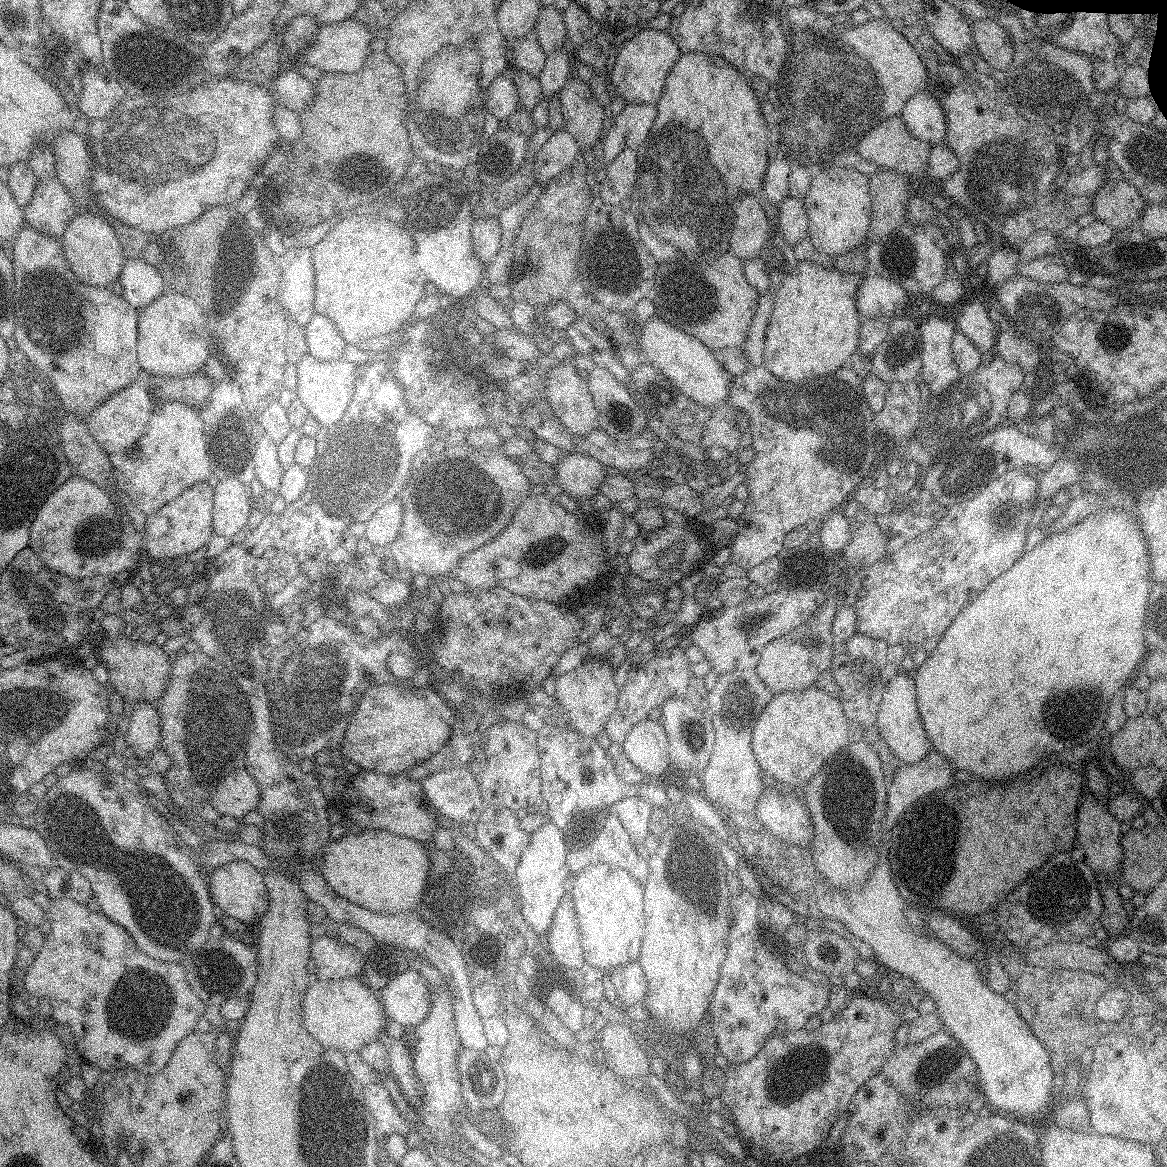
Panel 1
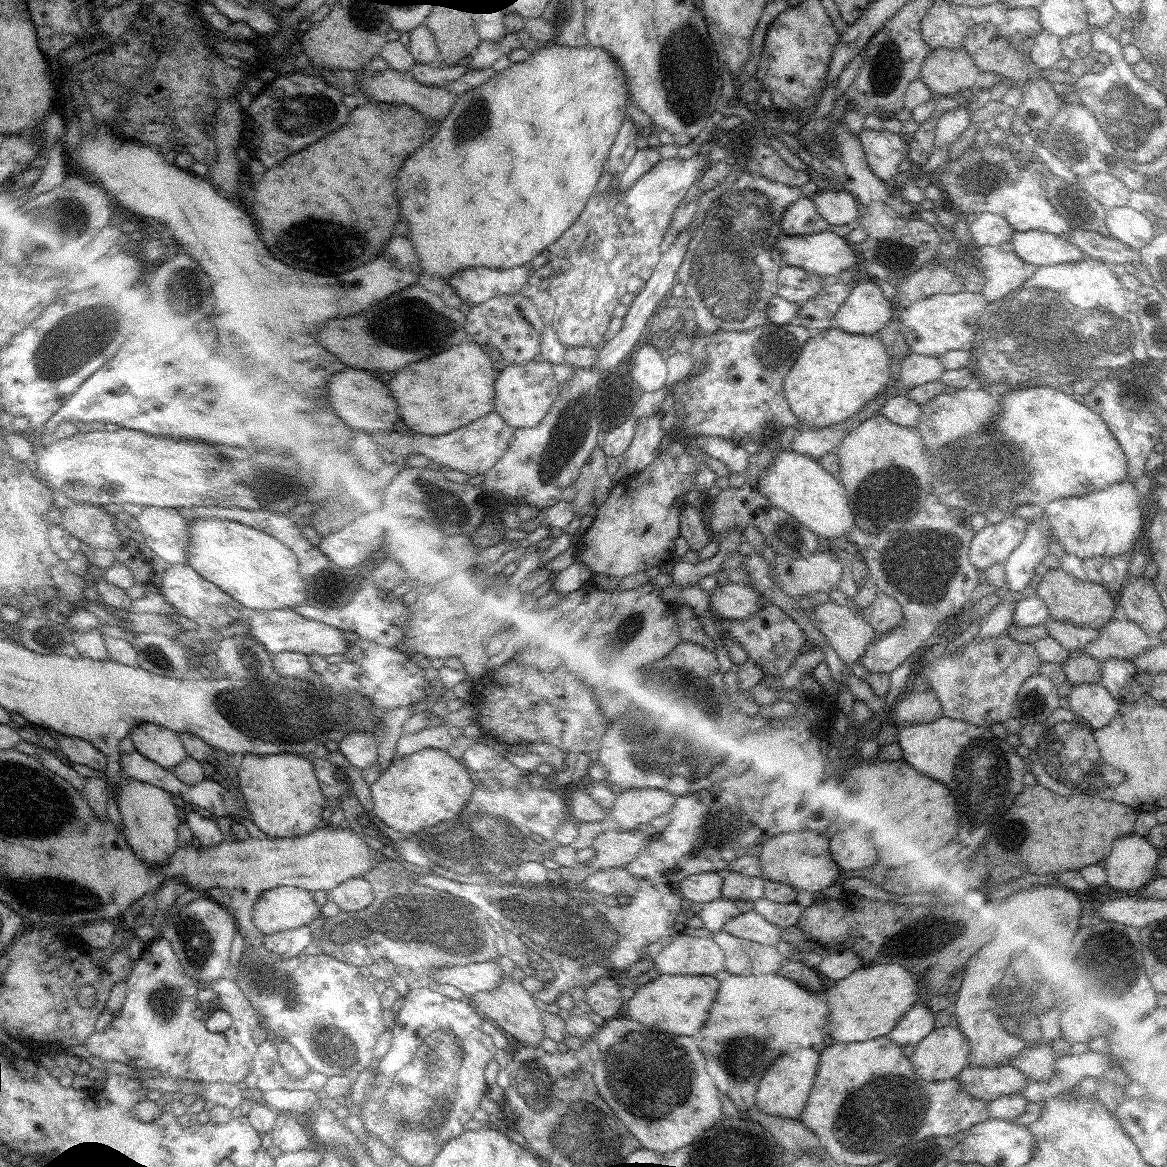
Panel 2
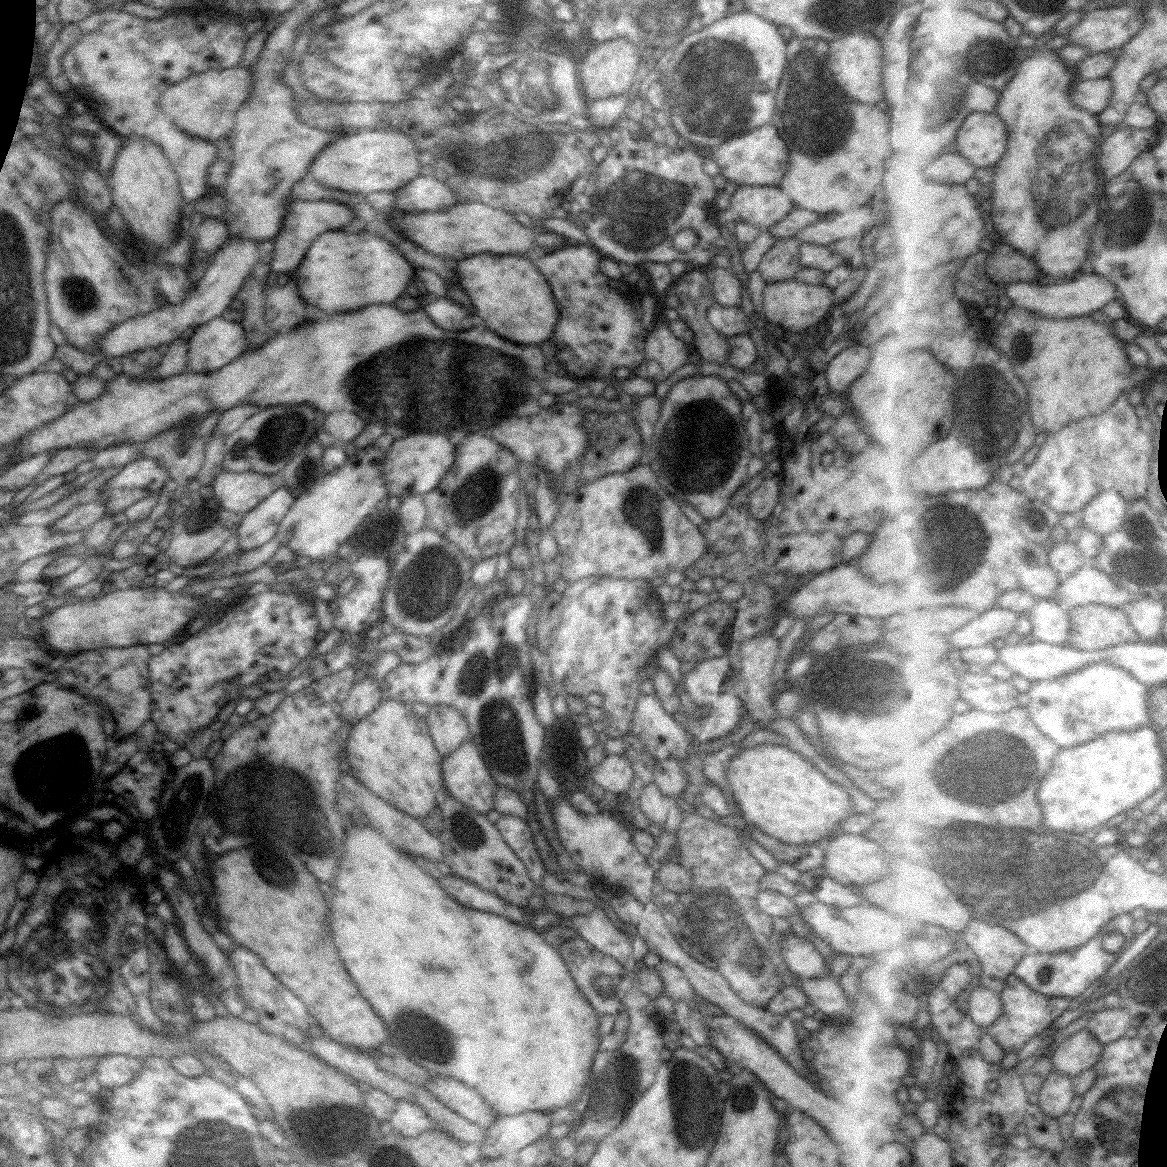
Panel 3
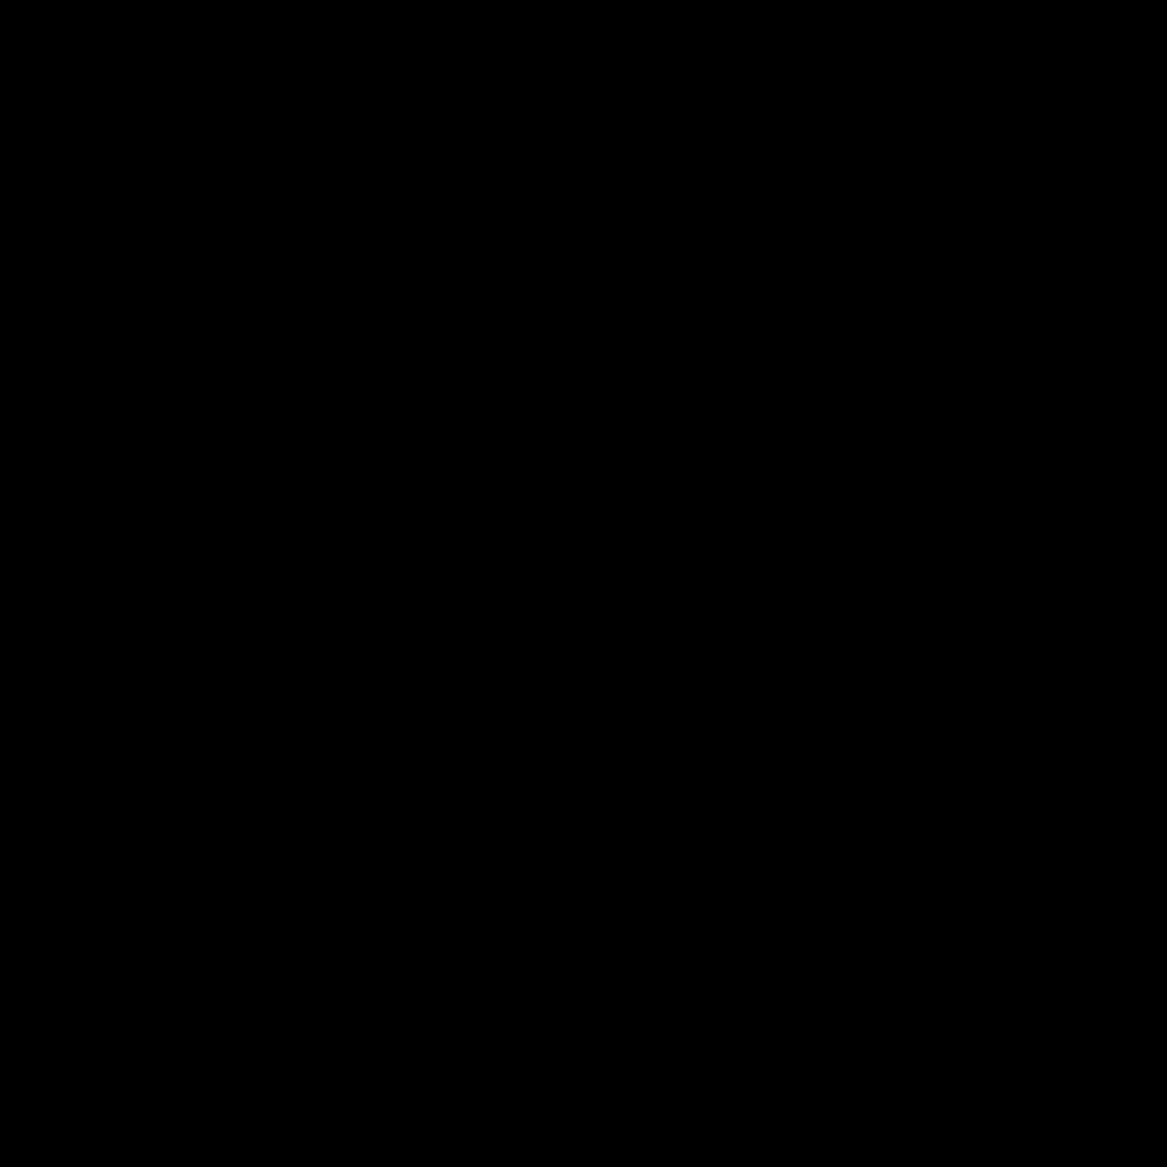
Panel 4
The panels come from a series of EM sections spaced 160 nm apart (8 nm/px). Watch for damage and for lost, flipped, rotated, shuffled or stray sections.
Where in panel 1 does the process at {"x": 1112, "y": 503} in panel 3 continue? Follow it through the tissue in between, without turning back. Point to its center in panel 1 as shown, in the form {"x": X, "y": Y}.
{"x": 502, "y": 98}

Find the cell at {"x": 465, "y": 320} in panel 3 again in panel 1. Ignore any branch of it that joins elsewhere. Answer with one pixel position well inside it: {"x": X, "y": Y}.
{"x": 454, "y": 792}

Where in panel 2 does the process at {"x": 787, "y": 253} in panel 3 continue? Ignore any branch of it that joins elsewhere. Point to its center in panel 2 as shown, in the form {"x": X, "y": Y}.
{"x": 738, "y": 886}

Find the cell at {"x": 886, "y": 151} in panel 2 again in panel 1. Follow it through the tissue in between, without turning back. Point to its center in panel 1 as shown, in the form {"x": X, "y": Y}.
{"x": 1046, "y": 269}

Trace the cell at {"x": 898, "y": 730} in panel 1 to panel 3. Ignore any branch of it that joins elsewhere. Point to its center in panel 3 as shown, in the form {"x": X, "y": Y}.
{"x": 469, "y": 891}

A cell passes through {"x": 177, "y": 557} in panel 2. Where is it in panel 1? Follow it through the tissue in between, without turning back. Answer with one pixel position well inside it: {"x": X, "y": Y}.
{"x": 629, "y": 983}

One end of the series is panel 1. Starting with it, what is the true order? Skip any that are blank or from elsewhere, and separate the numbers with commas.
1, 2, 3

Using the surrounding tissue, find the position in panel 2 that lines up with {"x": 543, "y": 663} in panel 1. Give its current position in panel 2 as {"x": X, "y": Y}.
{"x": 502, "y": 665}

